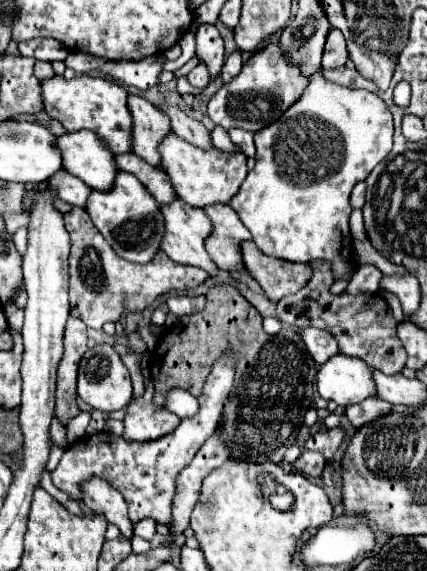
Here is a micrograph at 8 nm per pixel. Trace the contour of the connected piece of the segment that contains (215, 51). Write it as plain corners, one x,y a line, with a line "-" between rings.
201,25
195,35
209,35
209,75
213,81
223,69
223,39
215,25

